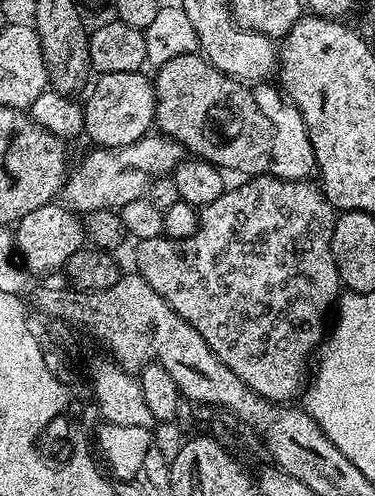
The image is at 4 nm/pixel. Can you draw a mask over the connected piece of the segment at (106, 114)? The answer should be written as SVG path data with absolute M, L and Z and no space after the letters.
M143 70L131 71L130 73L106 73L97 78L93 85L88 100L83 100L84 129L83 134L93 139L97 148L102 147L125 147L134 141L138 141L143 135L153 130L155 119L155 89L153 80L144 76Z

